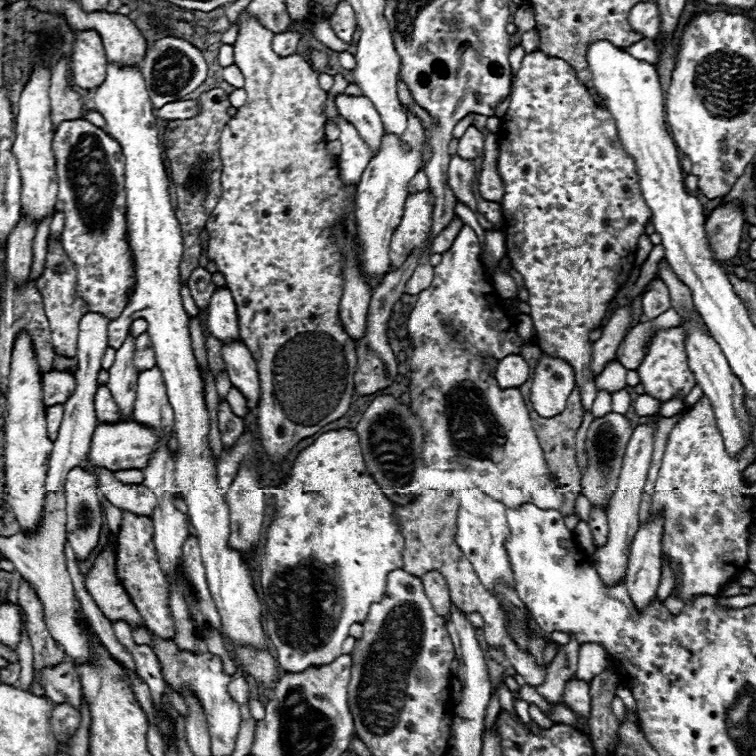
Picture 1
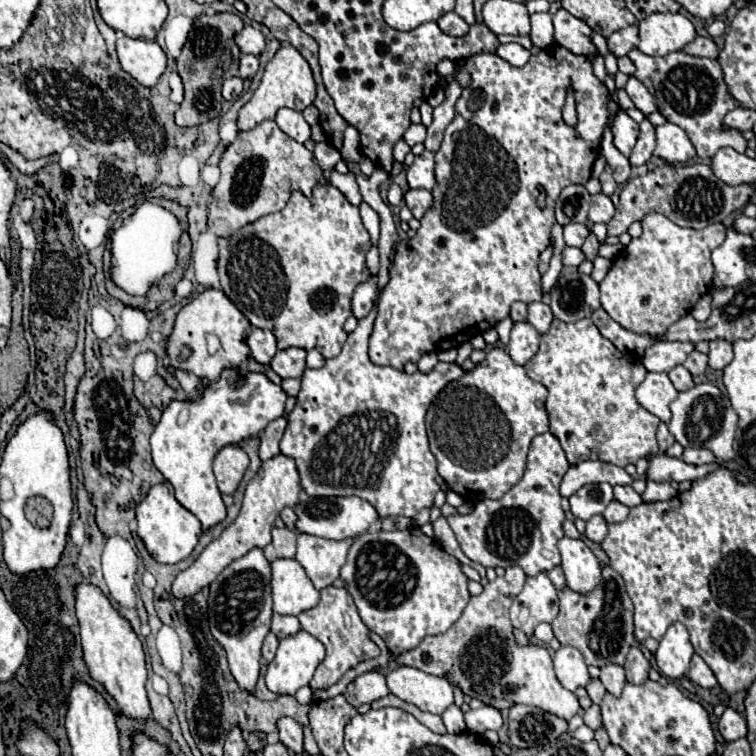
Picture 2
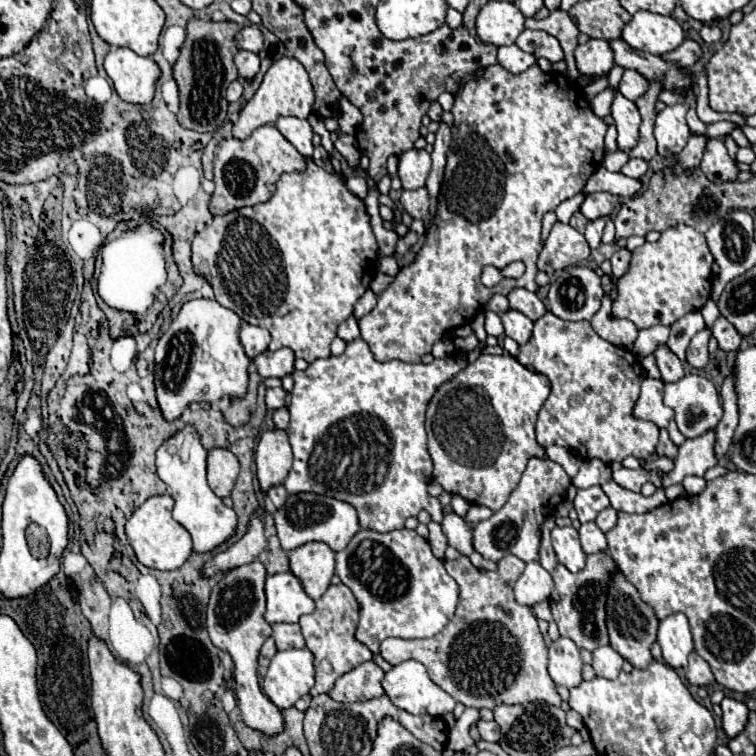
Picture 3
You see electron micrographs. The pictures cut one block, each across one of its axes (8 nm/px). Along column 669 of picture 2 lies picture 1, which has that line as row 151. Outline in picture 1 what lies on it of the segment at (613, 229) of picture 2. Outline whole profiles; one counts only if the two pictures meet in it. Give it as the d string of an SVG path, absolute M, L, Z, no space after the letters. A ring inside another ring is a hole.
M214 88L210 92L204 92L198 102L202 104L202 112L196 118L188 120L172 120L166 126L166 132L162 136L162 148L166 158L170 160L170 180L172 180L172 198L174 198L174 212L182 230L184 238L184 256L180 262L180 280L182 284L188 282L192 270L196 270L202 242L200 234L204 232L206 220L210 218L210 212L216 208L222 186L220 186L220 156L218 156L218 142L224 126L228 124L228 108L230 100L228 94L220 88Z

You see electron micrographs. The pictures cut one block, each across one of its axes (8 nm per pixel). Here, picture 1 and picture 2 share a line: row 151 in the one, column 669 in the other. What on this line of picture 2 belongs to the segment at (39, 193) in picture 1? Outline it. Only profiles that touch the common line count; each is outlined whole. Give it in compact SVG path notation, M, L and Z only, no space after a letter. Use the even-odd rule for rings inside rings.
M650 14L638 22L638 50L648 56L666 56L682 50L696 38L692 22L682 14Z

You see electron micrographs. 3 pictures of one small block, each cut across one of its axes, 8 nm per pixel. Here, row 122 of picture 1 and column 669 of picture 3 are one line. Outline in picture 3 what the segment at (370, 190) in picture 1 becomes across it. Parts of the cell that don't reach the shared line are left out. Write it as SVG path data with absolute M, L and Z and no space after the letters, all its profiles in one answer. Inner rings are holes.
M644 378L640 398L634 406L634 414L642 420L654 422L658 428L666 428L668 422L674 418L674 410L664 406L662 394L664 394L664 382L662 380Z

